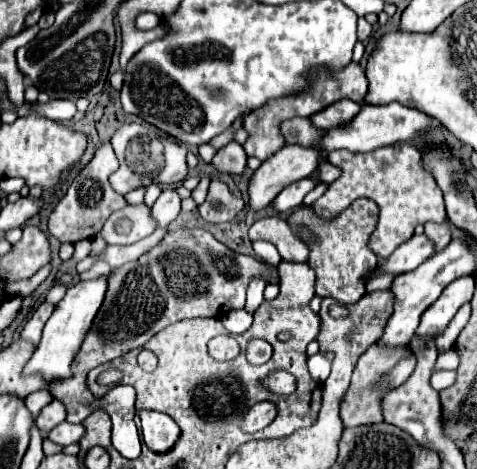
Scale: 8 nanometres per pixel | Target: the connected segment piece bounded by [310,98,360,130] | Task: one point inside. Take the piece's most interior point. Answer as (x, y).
(339, 113)

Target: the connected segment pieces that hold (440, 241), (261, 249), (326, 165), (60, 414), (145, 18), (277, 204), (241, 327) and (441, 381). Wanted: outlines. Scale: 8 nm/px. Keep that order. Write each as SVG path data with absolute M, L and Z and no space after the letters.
M426 224L426 236L432 240L432 244L436 246L434 254L438 254L440 250L444 250L444 246L448 246L448 242L452 240L452 232L450 232L450 224Z
M264 240L252 242L252 248L254 248L256 256L258 256L268 268L278 268L278 264L282 262L282 258L280 258L276 246L272 246L270 242L264 242Z
M320 158L320 162L318 162L318 180L330 184L330 182L334 182L338 176L340 176L340 170L338 170L336 166L332 166L330 162L326 162L324 158Z
M52 400L48 406L44 406L36 418L36 428L40 430L40 434L48 434L52 430L52 426L64 422L66 414L64 414L64 404L60 400Z
M144 12L144 14L140 14L136 18L136 28L140 28L140 30L152 30L158 24L160 24L160 18L156 14L152 14L152 12Z
M304 178L304 180L298 180L298 182L286 186L286 188L272 200L274 210L278 210L278 212L288 212L288 210L294 210L294 208L302 206L304 196L306 196L314 186L316 186L316 182L310 180L310 178Z
M232 310L232 312L224 314L220 318L220 322L224 324L224 328L230 334L244 334L252 324L252 316L246 310Z
M438 370L438 372L434 372L432 378L430 378L430 384L432 384L434 390L444 390L444 388L452 386L454 382L456 382L456 372L454 372L454 370L452 370L452 372L448 372L448 370Z

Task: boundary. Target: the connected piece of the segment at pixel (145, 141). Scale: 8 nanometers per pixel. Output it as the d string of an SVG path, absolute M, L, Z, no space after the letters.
M124 124L122 128L116 130L110 142L120 160L120 168L110 176L110 184L120 194L126 194L134 188L142 188L154 182L162 186L178 184L188 176L188 166L186 166L188 148L172 136L164 134L162 130L156 130L152 124Z

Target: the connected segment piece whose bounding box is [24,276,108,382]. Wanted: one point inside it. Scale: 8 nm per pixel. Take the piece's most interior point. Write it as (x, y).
(72, 317)

